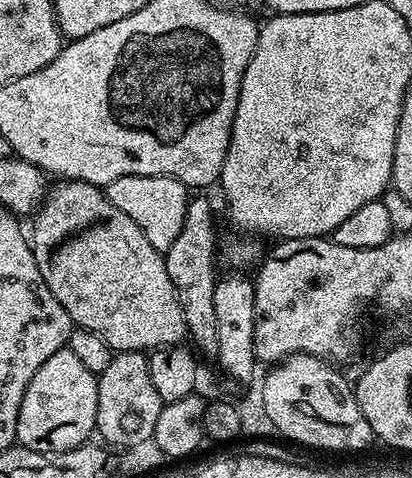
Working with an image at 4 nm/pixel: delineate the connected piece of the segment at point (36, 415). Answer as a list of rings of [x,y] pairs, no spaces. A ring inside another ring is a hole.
[[[67,346],[59,348],[30,378],[22,406],[18,410],[16,438],[21,448],[39,452],[65,452],[85,443],[97,431],[98,414],[97,373],[86,370],[82,361]]]

